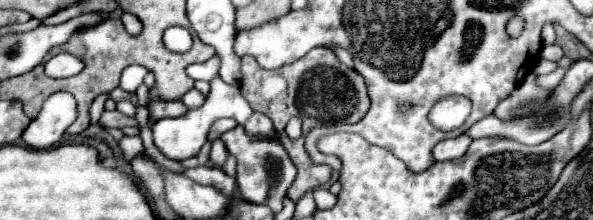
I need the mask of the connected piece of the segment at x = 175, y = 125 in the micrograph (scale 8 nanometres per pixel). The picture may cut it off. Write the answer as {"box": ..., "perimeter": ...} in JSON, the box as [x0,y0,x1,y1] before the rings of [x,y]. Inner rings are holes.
{"box":[152,78,252,160],"perimeter":[[[214,78],[210,82],[210,94],[204,100],[204,104],[200,108],[188,110],[184,116],[180,118],[164,118],[154,122],[152,126],[152,134],[154,134],[154,144],[172,160],[186,160],[190,156],[194,156],[200,146],[206,142],[208,130],[210,126],[218,120],[218,118],[234,118],[238,124],[246,124],[246,120],[252,116],[252,108],[250,104],[240,96],[240,90],[236,86],[224,84],[220,78]]]}

